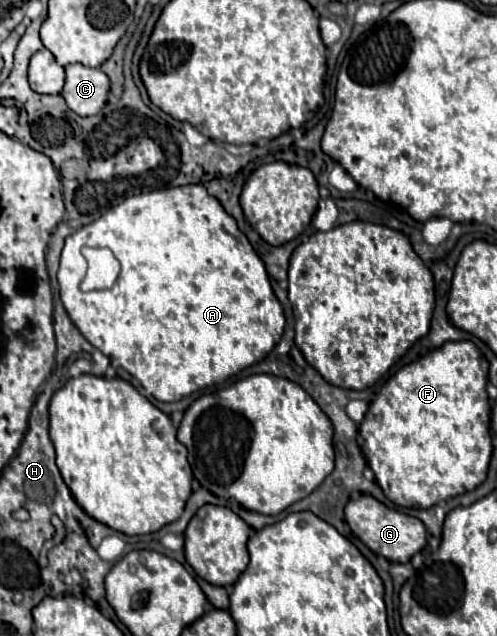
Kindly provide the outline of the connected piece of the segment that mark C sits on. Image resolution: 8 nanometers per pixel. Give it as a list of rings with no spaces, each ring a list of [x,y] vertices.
[[[75,63],[65,67],[65,85],[61,97],[73,113],[89,117],[99,113],[105,105],[109,85],[109,77],[101,69],[91,69]]]

